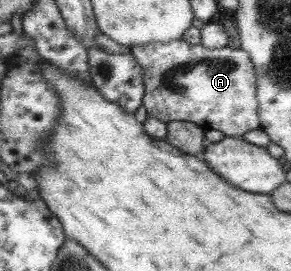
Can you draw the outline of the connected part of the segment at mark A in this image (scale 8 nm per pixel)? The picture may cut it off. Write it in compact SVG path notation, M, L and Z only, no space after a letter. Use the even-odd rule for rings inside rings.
M172 40L139 44L130 47L128 52L142 69L144 92L141 104L148 118L156 118L164 124L172 121L190 122L205 131L218 130L224 137L240 137L259 128L256 98L258 74L245 50L231 49L228 46L209 49L200 44L191 45L182 40Z

